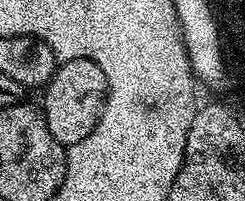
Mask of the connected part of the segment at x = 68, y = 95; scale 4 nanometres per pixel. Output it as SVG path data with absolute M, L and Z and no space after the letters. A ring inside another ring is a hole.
M75 58L57 65L56 72L48 81L43 94L42 109L50 132L67 148L78 144L78 140L86 140L86 136L90 136L92 129L99 123L108 98L108 82L106 74L95 59Z

